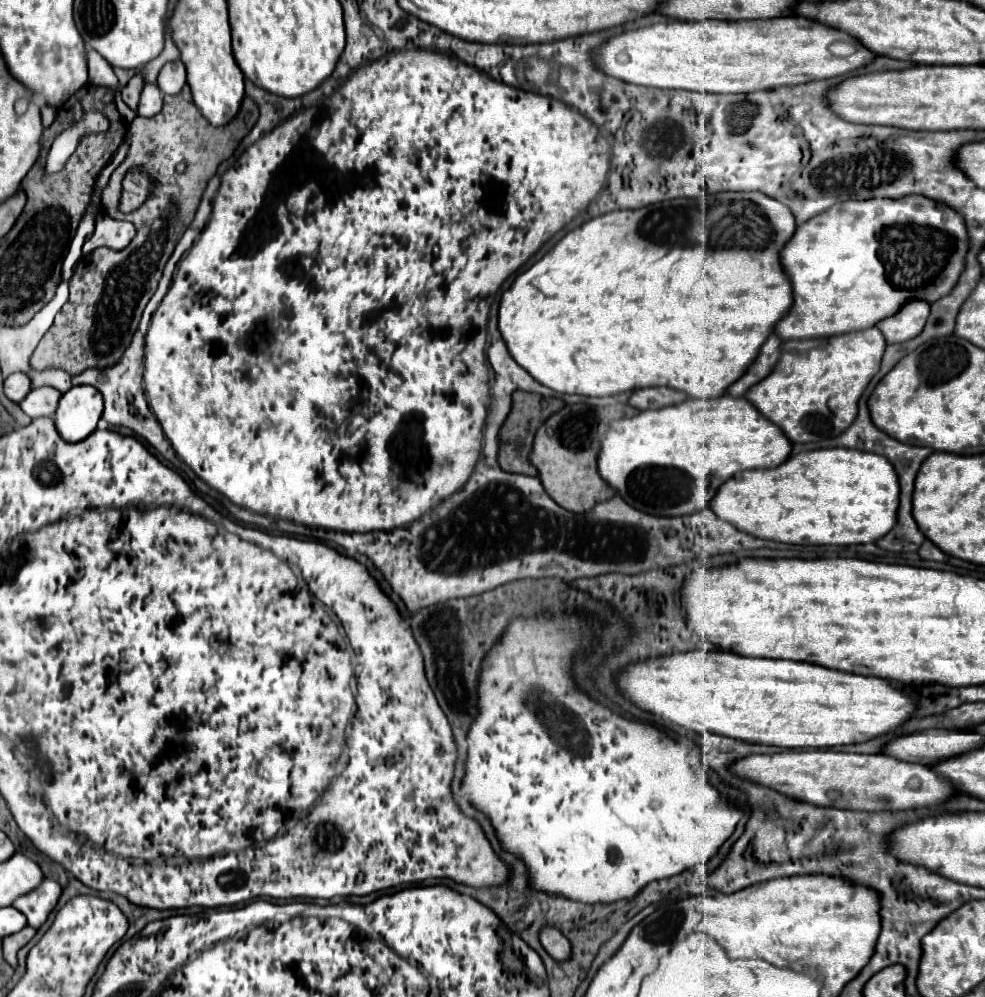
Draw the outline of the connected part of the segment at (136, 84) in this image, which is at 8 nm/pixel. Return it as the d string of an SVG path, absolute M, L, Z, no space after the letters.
M138 73L138 75L132 77L132 79L126 83L126 87L122 87L122 91L120 91L122 101L124 101L132 111L136 111L136 105L138 105L142 87L144 87L144 79L142 79L142 75Z

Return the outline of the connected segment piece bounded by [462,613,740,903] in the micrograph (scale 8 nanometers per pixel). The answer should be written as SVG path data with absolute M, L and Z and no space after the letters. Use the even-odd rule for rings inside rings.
M560 613L554 615L552 621L546 621L544 617L536 617L536 621L518 619L518 621L512 621L512 625L508 625L508 633L504 633L504 637L498 641L498 645L488 653L488 657L486 657L486 661L484 661L484 669L482 669L482 673L480 673L480 689L478 689L478 707L480 707L480 715L476 717L476 721L474 721L474 725L472 725L472 729L470 729L470 735L468 735L468 763L466 763L466 777L464 777L462 787L464 787L464 793L466 793L466 797L470 799L470 803L476 805L480 811L484 811L484 813L492 819L492 825L494 825L494 829L496 829L496 833L498 833L498 837L500 837L504 849L508 849L510 853L516 853L518 857L524 859L524 863L526 863L528 869L530 869L532 885L534 885L536 889L546 891L546 893L564 895L564 897L568 897L568 899L576 899L576 901L582 901L582 903L596 903L596 901L608 903L608 901L618 901L618 899L632 899L644 885L648 885L648 883L654 881L654 879L666 879L666 877L672 877L672 875L682 873L684 869L688 869L688 867L692 867L692 865L706 863L706 861L720 849L720 845L732 835L736 823L740 821L740 811L734 809L734 807L730 807L730 805L726 805L726 801L720 797L720 793L708 785L707 772L702 765L702 751L699 753L701 754L701 758L699 758L699 777L696 777L697 774L695 774L695 769L693 768L693 771L690 771L686 753L682 753L682 745L674 743L670 737L666 737L666 733L658 731L658 728L653 725L635 719L628 719L626 716L610 711L610 709L604 709L602 705L590 701L584 693L580 693L580 691L574 689L574 683L572 683L572 679L570 679L570 663L572 663L574 655L576 655L584 645L590 643L588 633L584 631L584 627L586 627L586 621L584 621L582 617L576 617L576 615L560 615Z

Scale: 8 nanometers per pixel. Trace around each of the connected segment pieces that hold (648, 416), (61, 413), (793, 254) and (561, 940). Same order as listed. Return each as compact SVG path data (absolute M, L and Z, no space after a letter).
M722 395L718 399L690 397L680 405L640 411L634 417L624 417L612 422L606 436L598 453L600 477L610 487L614 487L616 493L634 509L662 517L690 515L694 511L706 509L718 487L734 473L752 467L778 467L788 459L792 449L792 443L786 439L786 435L766 417L762 417L752 403L748 403L744 397L730 395Z
M92 385L72 387L58 401L56 431L66 443L82 441L96 429L102 409L102 395Z
M920 195L902 199L866 199L838 201L826 213L820 213L796 227L796 233L780 251L782 269L792 283L794 303L782 317L774 333L786 339L814 339L840 335L856 329L874 327L880 319L894 315L906 301L936 301L956 285L968 251L968 233L964 219L940 201Z
M544 925L544 929L540 929L540 943L556 961L564 961L570 957L570 943L560 933L560 929L552 929Z

